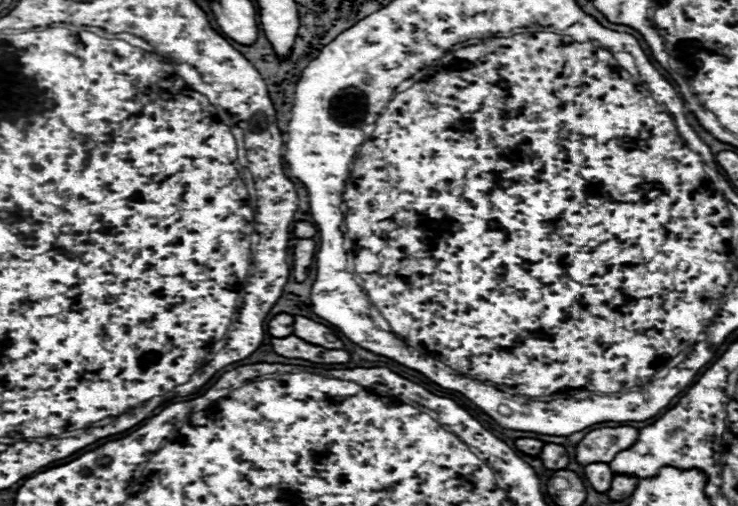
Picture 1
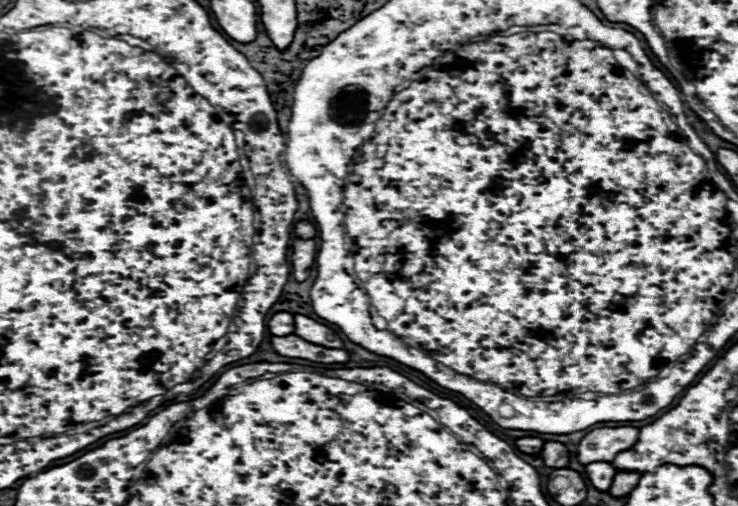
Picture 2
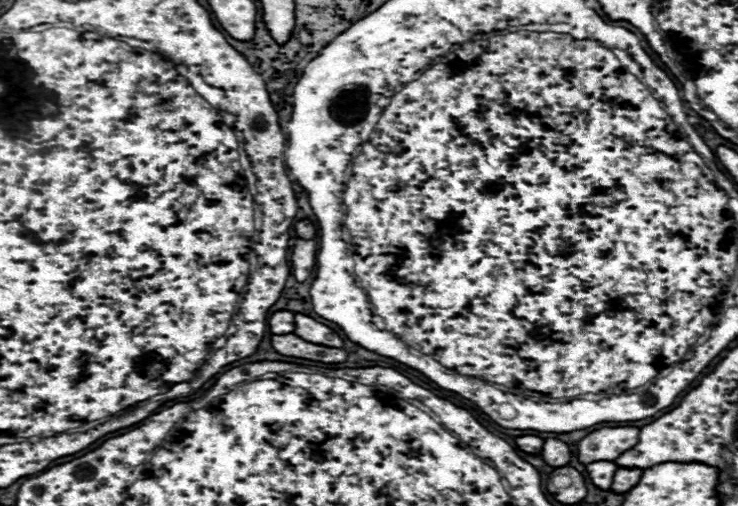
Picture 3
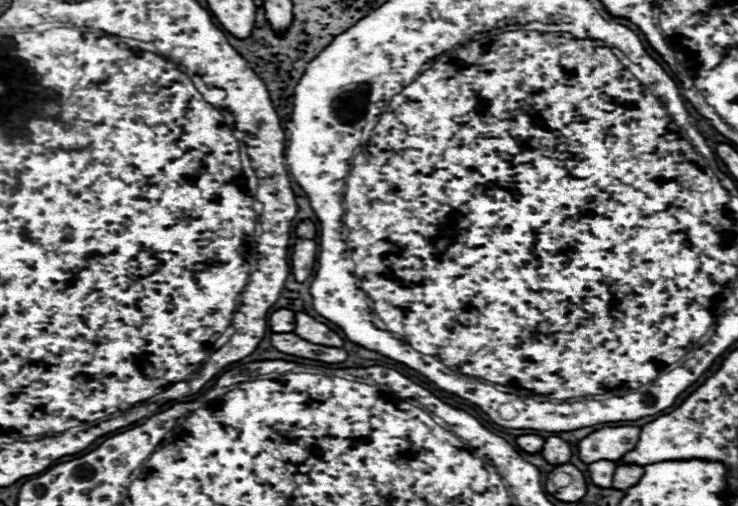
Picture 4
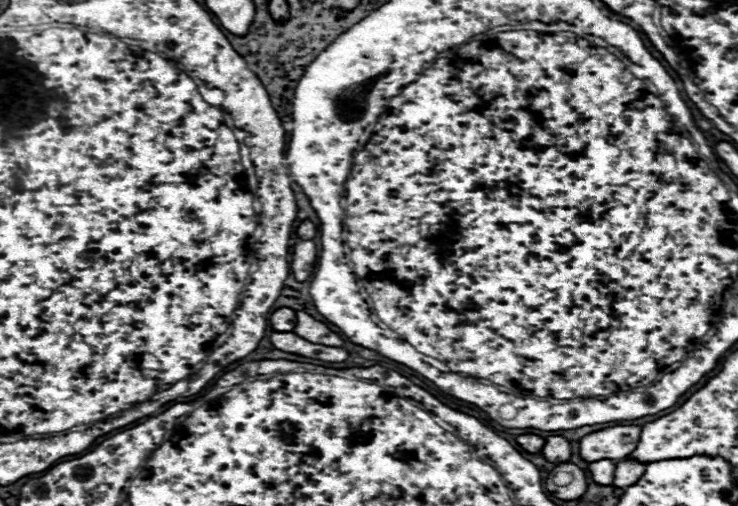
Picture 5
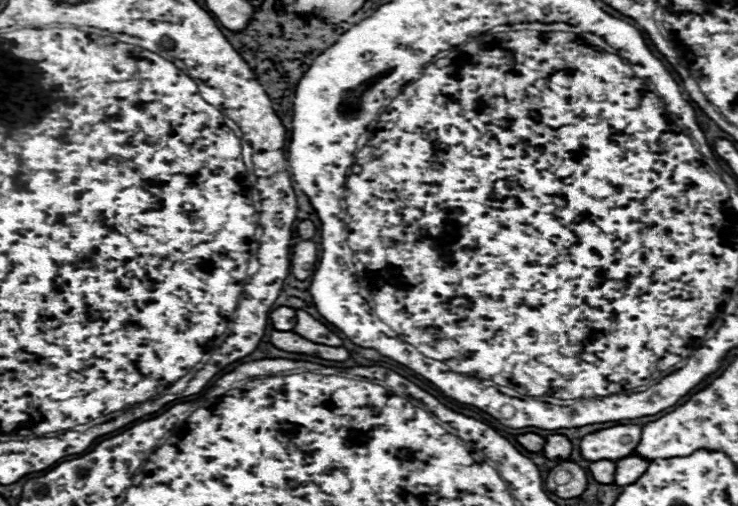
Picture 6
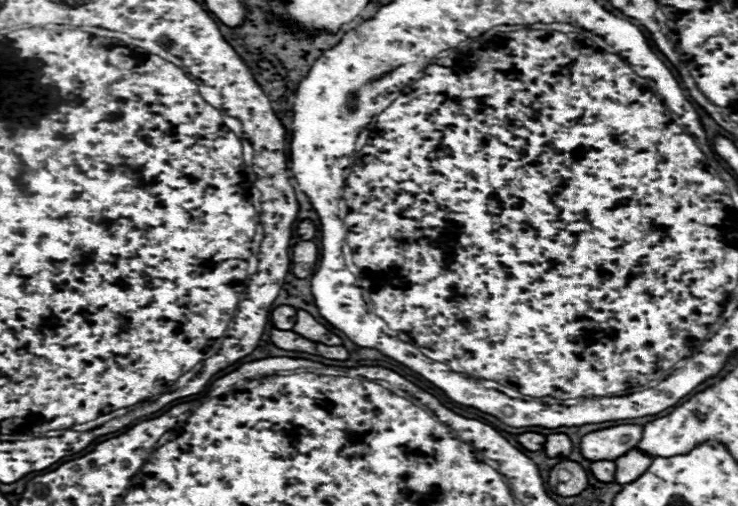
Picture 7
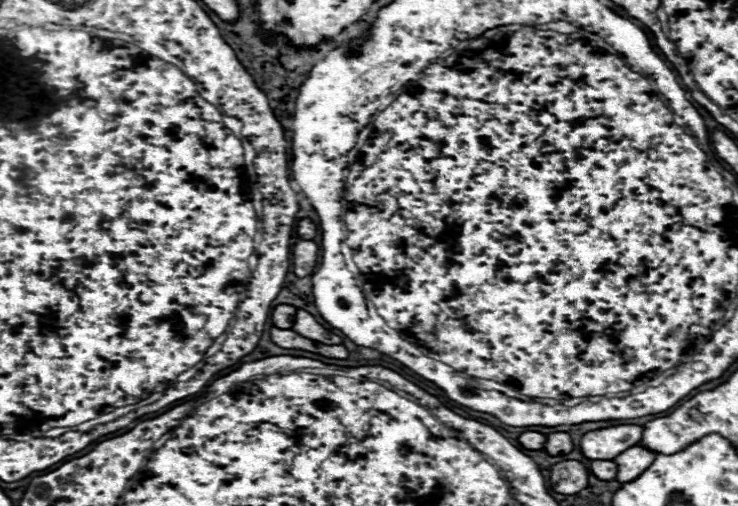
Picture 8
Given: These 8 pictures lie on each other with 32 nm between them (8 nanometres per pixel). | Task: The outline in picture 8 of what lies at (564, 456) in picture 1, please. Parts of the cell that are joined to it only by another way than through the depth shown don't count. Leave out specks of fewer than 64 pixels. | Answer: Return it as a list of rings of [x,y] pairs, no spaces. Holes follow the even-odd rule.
[[[554,432],[554,434],[548,434],[546,438],[546,444],[544,444],[544,450],[550,454],[550,456],[558,456],[558,454],[568,454],[572,452],[574,444],[572,444],[572,438],[568,432]]]

